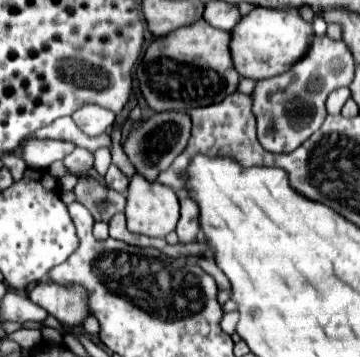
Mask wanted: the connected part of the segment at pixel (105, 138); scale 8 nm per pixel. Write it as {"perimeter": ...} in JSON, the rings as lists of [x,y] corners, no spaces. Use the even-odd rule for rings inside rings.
{"perimeter":[[[61,117],[53,121],[51,125],[39,129],[33,137],[37,139],[59,139],[59,141],[69,141],[77,147],[85,147],[89,151],[95,151],[99,147],[111,147],[111,137],[109,135],[99,135],[99,137],[89,137],[85,135],[71,117]]]}

